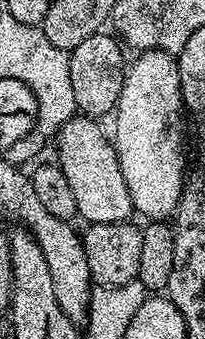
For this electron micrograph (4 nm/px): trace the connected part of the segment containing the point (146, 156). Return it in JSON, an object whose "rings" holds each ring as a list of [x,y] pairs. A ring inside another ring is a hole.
{"rings":[[[147,49],[141,55],[129,62],[126,70],[126,78],[124,79],[124,87],[120,91],[120,99],[118,100],[118,107],[114,121],[114,133],[112,129],[112,140],[114,147],[118,151],[118,158],[120,159],[120,171],[124,171],[124,183],[128,183],[128,195],[132,195],[134,200],[135,210],[140,214],[143,213],[146,219],[150,221],[166,221],[173,218],[178,211],[178,201],[182,198],[182,187],[188,176],[188,157],[182,154],[182,117],[184,118],[184,106],[182,103],[182,88],[180,87],[180,75],[178,74],[178,62],[173,56],[159,49]]]}

